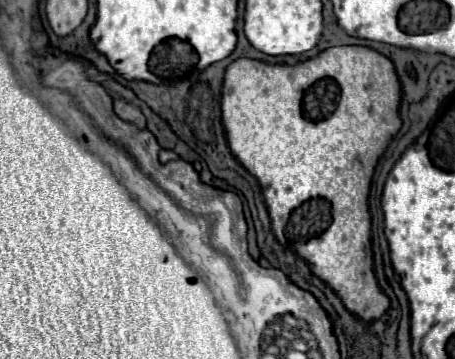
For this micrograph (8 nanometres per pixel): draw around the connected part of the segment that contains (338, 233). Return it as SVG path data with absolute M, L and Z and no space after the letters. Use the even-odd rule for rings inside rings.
M333 46L323 52L319 52L315 58L309 58L305 62L299 62L295 66L287 64L267 64L261 60L251 58L239 58L235 60L223 80L223 96L221 96L221 112L223 112L223 124L227 130L227 140L233 150L233 154L239 158L239 162L259 180L265 204L269 208L273 232L281 246L297 252L301 258L305 258L311 264L311 270L315 276L319 276L323 282L327 282L343 300L345 308L357 314L363 320L377 320L385 314L389 308L389 298L383 294L383 290L377 284L375 272L373 272L373 250L371 250L371 214L369 214L369 190L371 190L371 176L375 170L375 164L379 156L385 152L389 140L399 132L401 118L399 118L399 102L401 102L401 84L399 76L395 72L393 62L379 54L373 48L367 46Z

